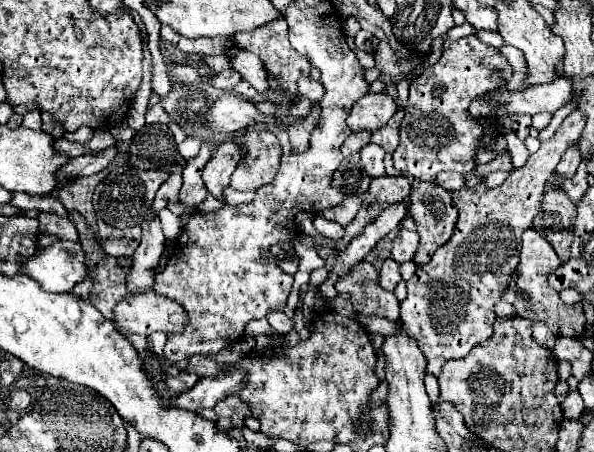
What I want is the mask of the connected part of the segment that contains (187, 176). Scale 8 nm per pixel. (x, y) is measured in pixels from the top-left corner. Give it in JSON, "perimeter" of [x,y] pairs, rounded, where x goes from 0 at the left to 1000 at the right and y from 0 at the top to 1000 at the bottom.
{"perimeter":[[[343,316],[337,338],[323,352],[316,352],[310,378],[306,378],[306,414],[300,427],[300,449],[306,454],[337,454],[343,436],[350,431],[347,409],[340,405],[340,369],[347,365],[347,352],[354,352],[354,334],[360,334],[360,321]]]}

